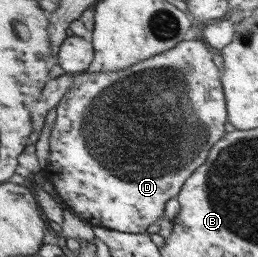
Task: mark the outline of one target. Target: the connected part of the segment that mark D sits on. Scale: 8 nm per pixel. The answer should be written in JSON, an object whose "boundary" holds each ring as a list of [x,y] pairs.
{"boundary":[[[186,39],[180,43],[174,51],[170,50],[158,55],[148,61],[138,63],[133,68],[119,71],[118,73],[92,73],[76,75],[76,85],[72,85],[72,90],[64,98],[63,103],[58,107],[56,124],[52,127],[50,137],[50,159],[45,175],[49,187],[55,187],[60,193],[64,202],[74,210],[74,213],[82,220],[95,227],[106,227],[112,230],[120,230],[134,234],[148,233],[148,228],[154,226],[166,212],[166,206],[172,198],[179,198],[186,183],[191,177],[202,168],[209,160],[210,153],[228,133],[228,104],[224,83],[222,82],[222,70],[214,62],[214,52],[204,39]]]}

